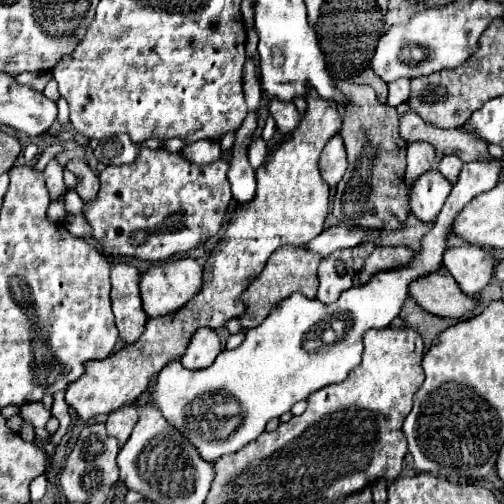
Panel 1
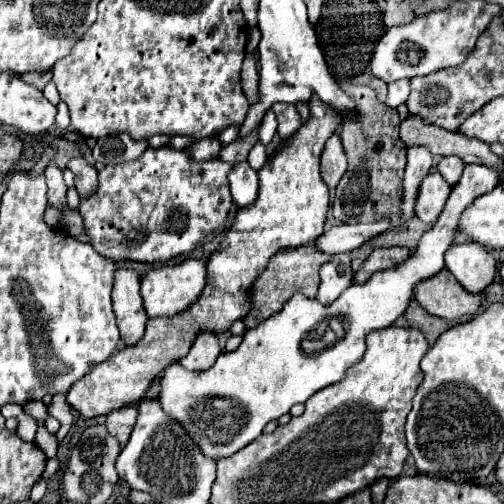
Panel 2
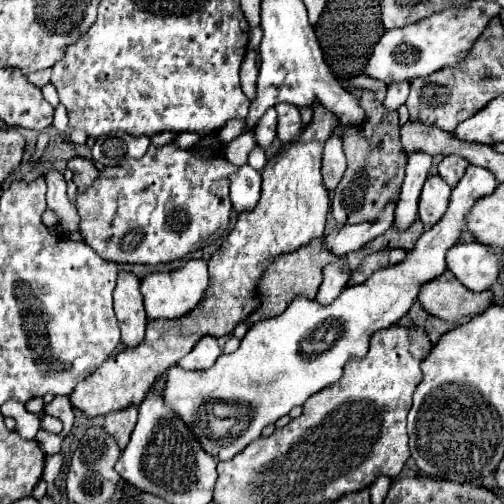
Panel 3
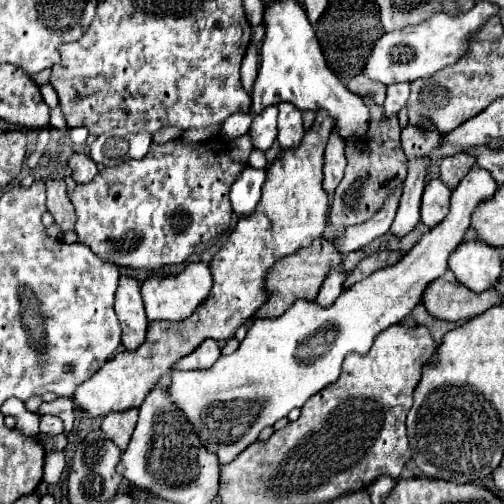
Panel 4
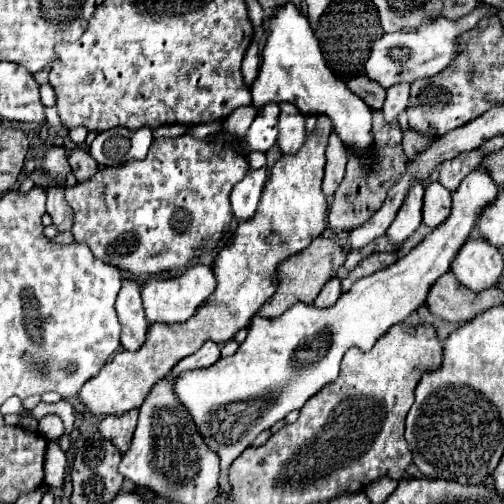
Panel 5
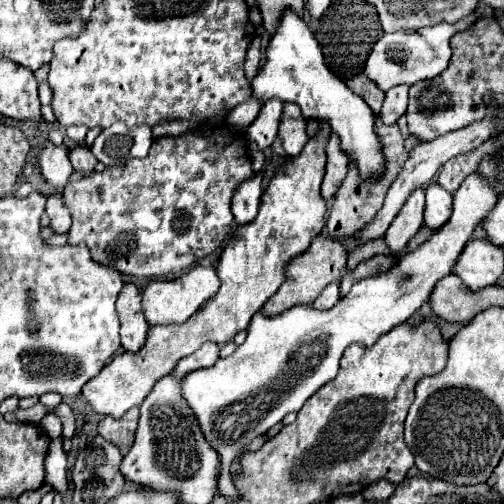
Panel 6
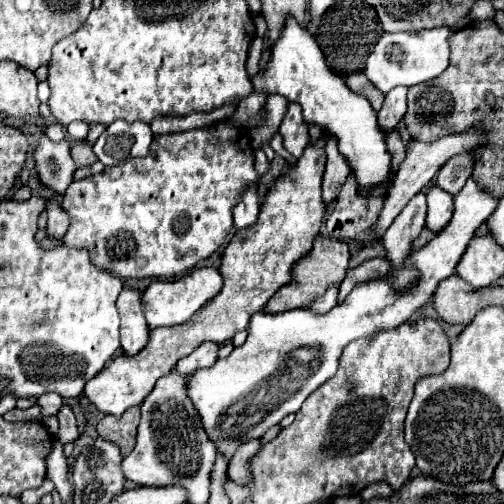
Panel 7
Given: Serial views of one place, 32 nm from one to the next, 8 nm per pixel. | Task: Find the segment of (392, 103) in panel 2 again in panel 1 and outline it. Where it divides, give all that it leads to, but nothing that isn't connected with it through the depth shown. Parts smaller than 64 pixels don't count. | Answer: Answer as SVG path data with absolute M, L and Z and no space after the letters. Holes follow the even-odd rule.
M400 78L400 80L396 80L396 82L390 82L388 84L388 100L386 100L386 104L388 106L398 106L398 104L402 104L402 102L406 102L408 100L408 96L410 96L410 80L408 78Z

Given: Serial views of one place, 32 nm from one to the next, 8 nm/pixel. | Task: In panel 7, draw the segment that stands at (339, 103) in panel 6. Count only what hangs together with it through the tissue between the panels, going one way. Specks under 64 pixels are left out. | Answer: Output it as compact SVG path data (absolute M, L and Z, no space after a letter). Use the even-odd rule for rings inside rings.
M294 18L286 20L282 36L270 48L270 62L266 70L258 72L254 78L254 88L266 90L268 94L280 94L290 102L298 102L304 110L306 124L316 124L326 130L326 134L334 136L338 140L338 150L348 160L360 190L392 184L392 162L384 134L378 126L378 114L364 96L352 92L346 82L326 66L316 40L308 30L300 28Z

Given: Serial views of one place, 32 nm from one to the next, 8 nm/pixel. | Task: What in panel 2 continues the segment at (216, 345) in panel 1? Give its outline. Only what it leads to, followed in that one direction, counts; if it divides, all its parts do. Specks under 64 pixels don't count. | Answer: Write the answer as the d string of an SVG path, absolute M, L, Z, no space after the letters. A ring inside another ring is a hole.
M202 332L194 340L188 356L184 356L178 364L184 366L186 370L208 370L216 362L216 358L218 358L220 352L222 350L220 350L220 344L218 344L216 334Z

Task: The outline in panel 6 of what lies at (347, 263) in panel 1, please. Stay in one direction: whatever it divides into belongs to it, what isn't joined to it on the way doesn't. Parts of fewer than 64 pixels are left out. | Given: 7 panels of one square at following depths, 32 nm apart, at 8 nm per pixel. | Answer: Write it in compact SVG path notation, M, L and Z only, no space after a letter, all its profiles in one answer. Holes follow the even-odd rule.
M330 284L330 286L314 300L312 308L316 308L316 310L328 310L328 308L332 308L332 306L338 302L338 294L340 294L338 284Z

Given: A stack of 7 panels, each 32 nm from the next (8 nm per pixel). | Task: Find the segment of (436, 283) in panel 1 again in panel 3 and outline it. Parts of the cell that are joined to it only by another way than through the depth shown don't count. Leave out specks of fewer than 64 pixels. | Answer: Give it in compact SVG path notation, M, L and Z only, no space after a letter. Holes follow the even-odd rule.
M446 270L440 278L430 280L422 286L420 298L424 310L442 320L460 320L466 316L476 316L486 310L486 306L494 304L494 292L470 292L464 288L450 270Z

